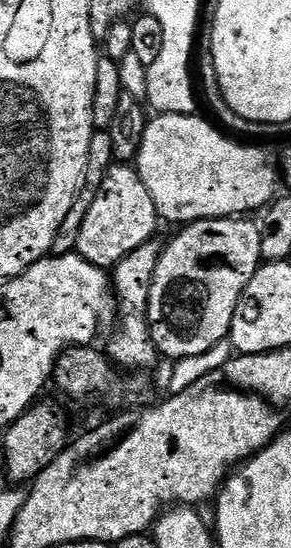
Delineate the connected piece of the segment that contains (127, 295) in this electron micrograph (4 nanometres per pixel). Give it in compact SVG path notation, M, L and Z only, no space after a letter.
M154 240L135 248L111 270L111 290L115 295L116 309L121 309L121 327L109 342L107 354L118 367L126 366L129 372L149 372L159 361L157 346L149 336L149 293L155 268L161 259L162 243Z

